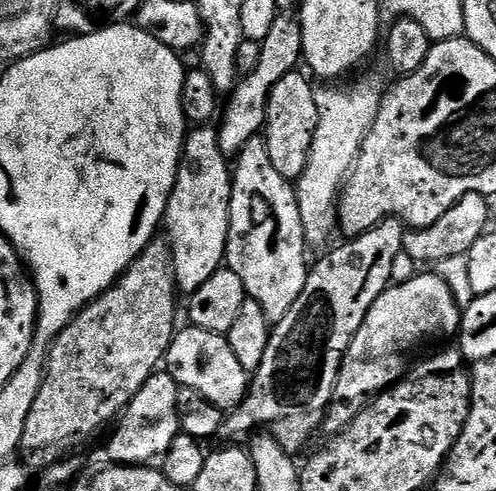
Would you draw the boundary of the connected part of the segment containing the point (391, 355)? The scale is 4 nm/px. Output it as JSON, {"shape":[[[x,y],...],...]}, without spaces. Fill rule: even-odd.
{"shape":[[[436,273],[430,275],[417,275],[414,279],[409,279],[406,283],[391,285],[371,305],[367,317],[363,317],[363,325],[359,325],[359,333],[351,341],[347,353],[341,362],[341,368],[335,381],[333,396],[329,402],[329,414],[326,415],[323,424],[323,431],[326,436],[338,435],[349,426],[357,414],[364,411],[371,402],[371,397],[376,397],[382,391],[388,391],[395,383],[401,382],[406,374],[405,354],[416,349],[420,343],[425,343],[428,339],[437,339],[440,335],[458,334],[461,326],[462,308],[458,307],[447,281],[443,281]]]}

